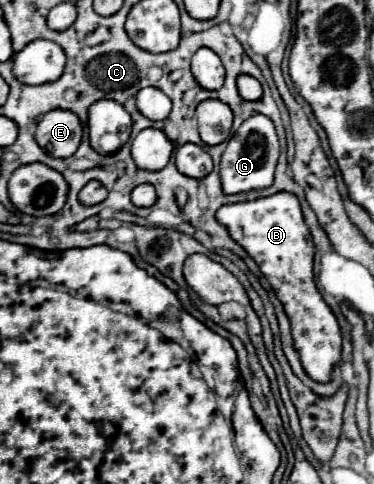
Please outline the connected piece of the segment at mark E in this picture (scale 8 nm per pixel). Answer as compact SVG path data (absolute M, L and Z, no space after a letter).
M53 109L37 123L35 139L53 157L71 157L81 145L83 125L73 111Z

